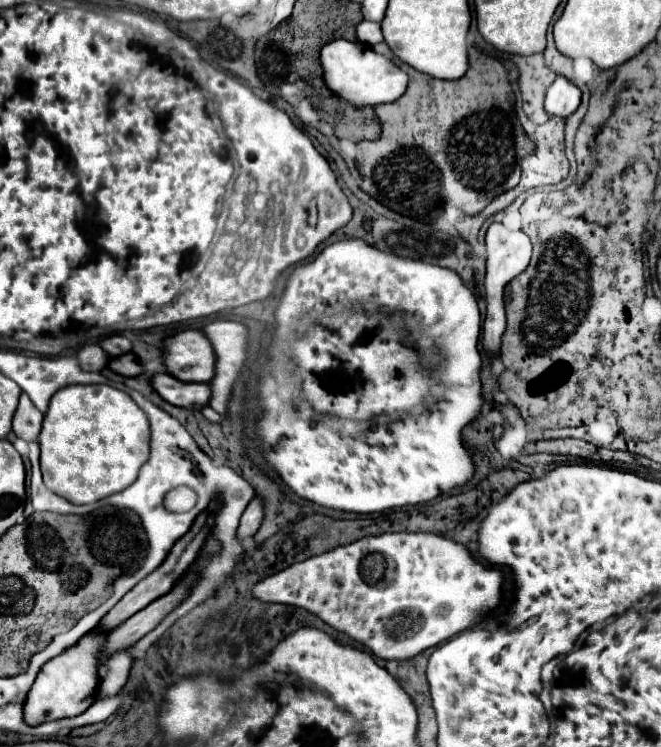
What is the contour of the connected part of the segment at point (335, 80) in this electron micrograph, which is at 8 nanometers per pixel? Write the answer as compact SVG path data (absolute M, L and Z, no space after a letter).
M335 39L321 49L319 63L323 67L323 81L331 93L341 97L353 107L375 107L381 103L393 103L407 89L407 73L393 61L377 55L369 45L361 41Z

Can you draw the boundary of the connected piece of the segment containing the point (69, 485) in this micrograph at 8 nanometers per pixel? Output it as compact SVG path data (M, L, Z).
M69 385L49 403L39 435L47 489L75 505L95 503L129 487L149 457L149 421L133 399L109 385Z

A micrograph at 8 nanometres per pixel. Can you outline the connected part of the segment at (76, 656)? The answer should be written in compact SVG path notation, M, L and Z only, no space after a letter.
M87 633L79 639L77 645L69 647L55 659L43 665L39 671L27 699L23 705L23 719L29 725L41 725L65 717L81 715L93 701L97 691L97 665L99 665L99 649L107 635Z

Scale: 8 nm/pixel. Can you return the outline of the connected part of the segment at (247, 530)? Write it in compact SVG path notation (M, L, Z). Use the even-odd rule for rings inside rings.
M255 497L243 517L241 517L241 523L239 523L239 529L237 529L237 537L253 537L261 525L261 519L263 519L263 501L259 497Z

